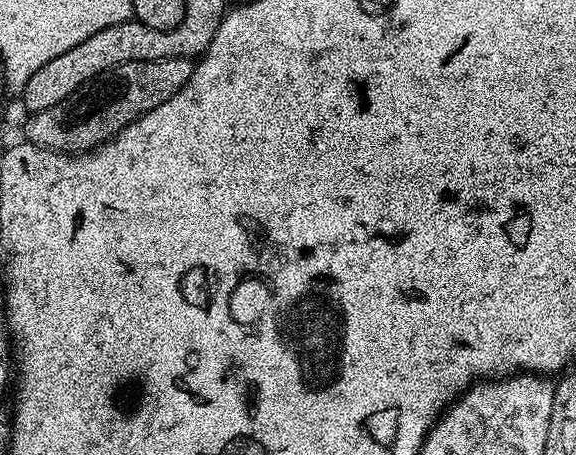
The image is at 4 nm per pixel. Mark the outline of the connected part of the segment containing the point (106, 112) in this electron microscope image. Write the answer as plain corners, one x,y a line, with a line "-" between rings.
189,58
120,64
76,88
60,104
30,114
25,141
39,150
53,150
55,154
85,154
96,150
109,138
115,138
125,126
152,112
152,108
160,108
160,104
172,100
188,84
188,76
193,71
194,62

